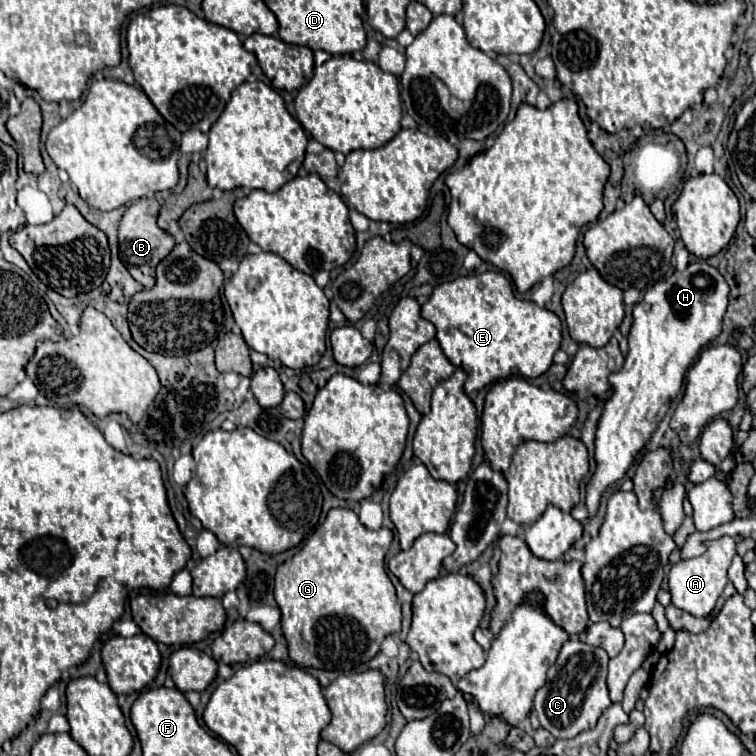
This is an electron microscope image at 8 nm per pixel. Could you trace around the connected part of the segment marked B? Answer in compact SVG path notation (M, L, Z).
M140 198L138 202L134 202L122 216L120 220L120 234L118 234L118 242L120 242L120 260L124 262L124 266L128 268L128 272L148 290L154 286L154 268L156 264L166 258L172 248L174 248L174 238L170 234L166 234L164 230L158 228L156 218L158 218L158 210L160 204L156 198Z

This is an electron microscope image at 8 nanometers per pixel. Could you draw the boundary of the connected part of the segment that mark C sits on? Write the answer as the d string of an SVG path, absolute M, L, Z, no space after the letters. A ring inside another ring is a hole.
M578 638L568 640L558 660L548 670L546 684L534 696L534 712L542 724L556 740L570 740L586 730L596 728L600 716L612 704L606 690L606 672L608 672L608 654L604 650L588 646Z

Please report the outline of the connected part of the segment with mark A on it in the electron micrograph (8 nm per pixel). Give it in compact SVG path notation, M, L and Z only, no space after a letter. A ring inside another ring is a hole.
M724 536L724 538L718 538L716 542L708 542L708 550L702 556L692 558L692 560L680 560L676 566L672 566L668 574L672 604L696 618L708 616L728 584L726 570L734 554L736 554L736 542L730 536Z

